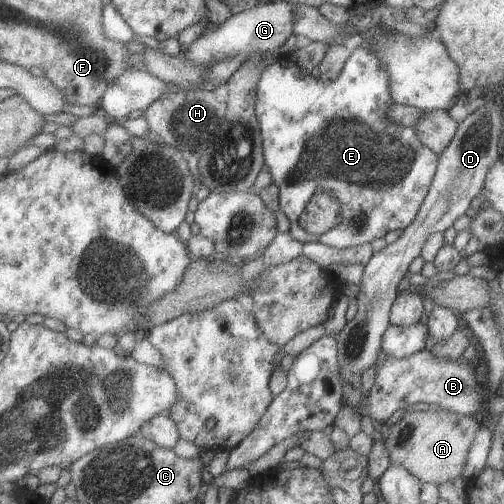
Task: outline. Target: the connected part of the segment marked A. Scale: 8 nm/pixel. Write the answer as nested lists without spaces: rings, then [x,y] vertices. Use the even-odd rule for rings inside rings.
[[[445,409],[407,412],[388,428],[385,444],[393,464],[406,466],[423,483],[441,484],[463,476],[471,446],[483,425],[478,417]]]

